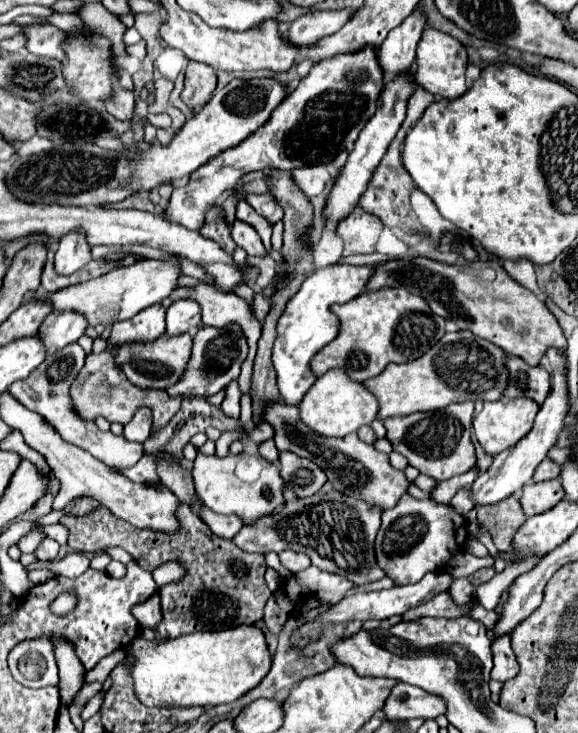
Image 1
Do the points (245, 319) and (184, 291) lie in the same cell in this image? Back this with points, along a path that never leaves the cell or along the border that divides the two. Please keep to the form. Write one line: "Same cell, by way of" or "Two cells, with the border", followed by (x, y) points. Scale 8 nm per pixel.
Same cell, by way of (216, 300)

